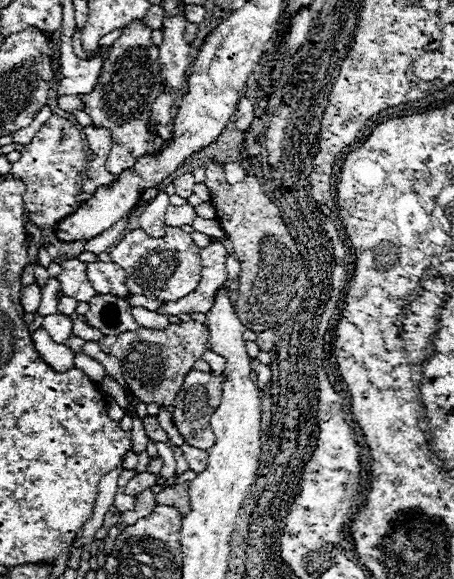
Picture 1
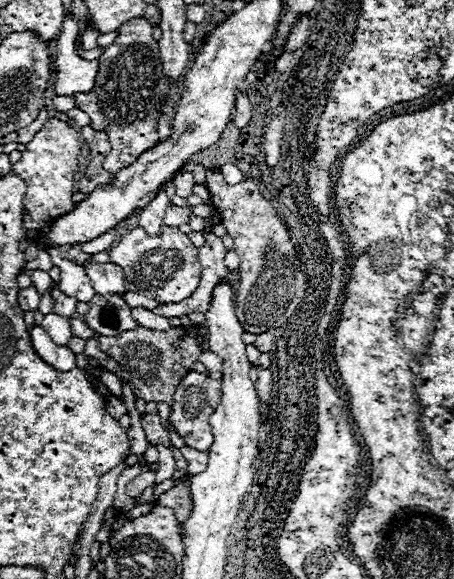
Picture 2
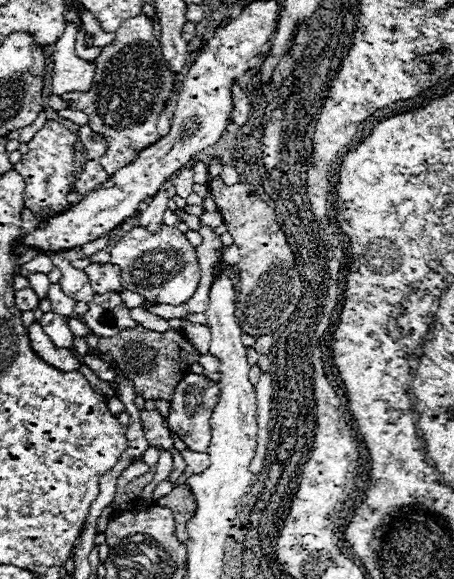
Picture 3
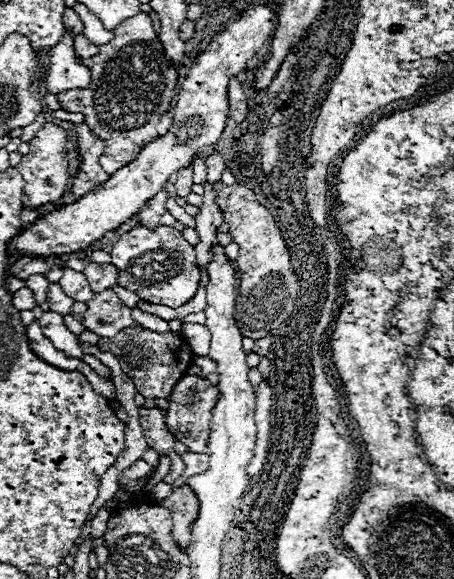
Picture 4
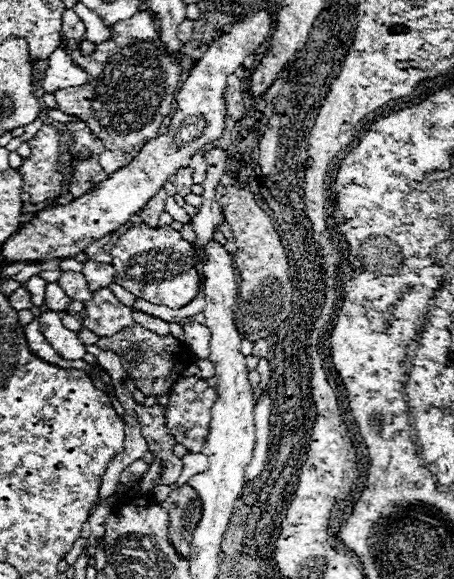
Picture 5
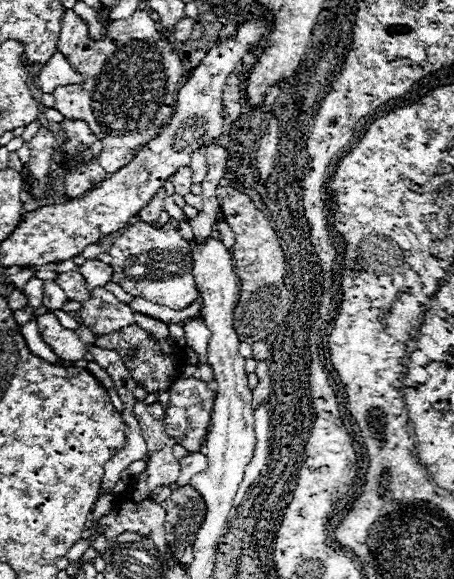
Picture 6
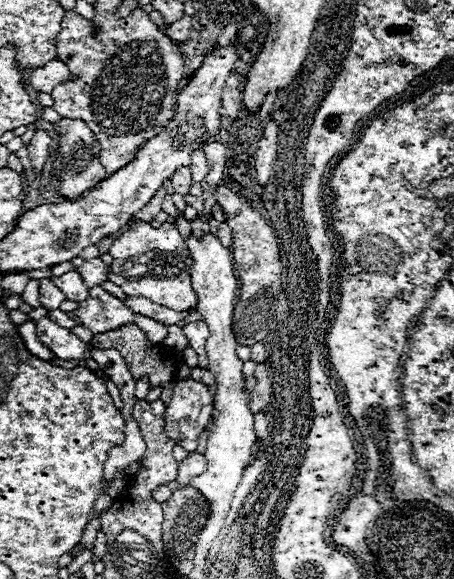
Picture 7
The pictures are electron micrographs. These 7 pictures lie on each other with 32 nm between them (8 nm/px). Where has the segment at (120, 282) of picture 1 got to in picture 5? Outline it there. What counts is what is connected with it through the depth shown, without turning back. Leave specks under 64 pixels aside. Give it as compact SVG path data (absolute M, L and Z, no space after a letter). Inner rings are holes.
M92 260L86 262L82 274L86 276L92 292L96 292L98 288L106 288L116 278L116 270L114 270L112 264L98 264L98 262L92 262Z

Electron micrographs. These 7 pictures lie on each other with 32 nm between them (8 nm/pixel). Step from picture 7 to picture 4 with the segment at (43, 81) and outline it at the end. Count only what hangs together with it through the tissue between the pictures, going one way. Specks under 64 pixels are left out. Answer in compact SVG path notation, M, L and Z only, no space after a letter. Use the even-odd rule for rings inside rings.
M64 32L60 44L50 50L50 70L44 82L46 90L50 94L58 94L72 88L88 88L90 80L92 80L90 68L76 60L74 56L72 32Z

